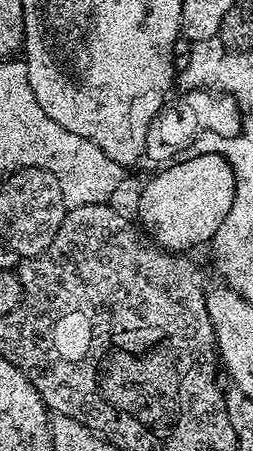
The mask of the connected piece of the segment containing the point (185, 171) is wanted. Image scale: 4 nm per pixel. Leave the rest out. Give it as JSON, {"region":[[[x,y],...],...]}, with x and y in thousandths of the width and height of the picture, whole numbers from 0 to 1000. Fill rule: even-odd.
{"region":[[[775,341],[731,359],[711,357],[621,375],[632,379],[553,430],[553,483],[601,501],[597,534],[648,559],[759,559],[743,554],[802,537],[834,539],[909,470],[909,452],[925,452],[933,401],[917,368],[881,341]]]}

